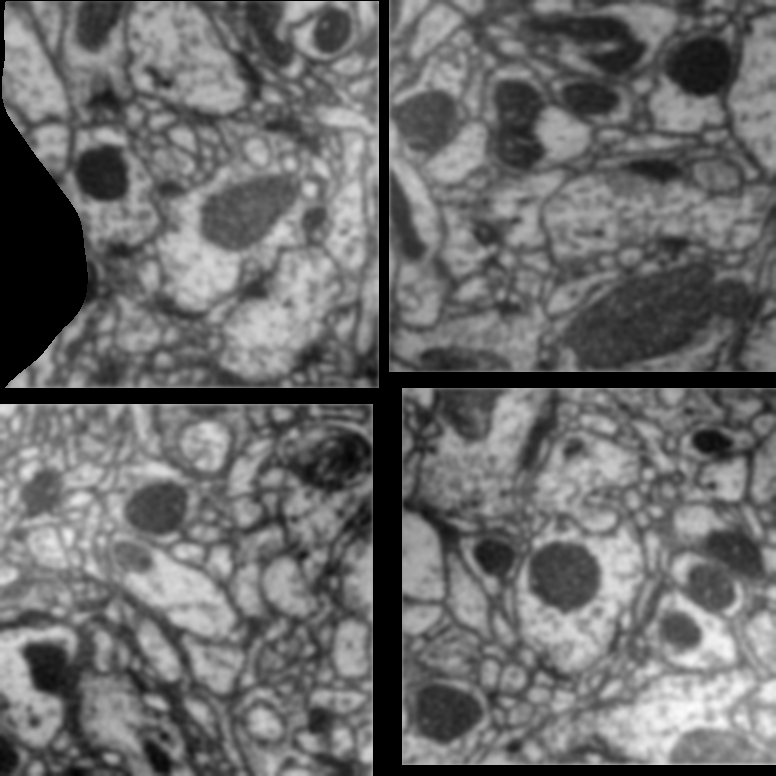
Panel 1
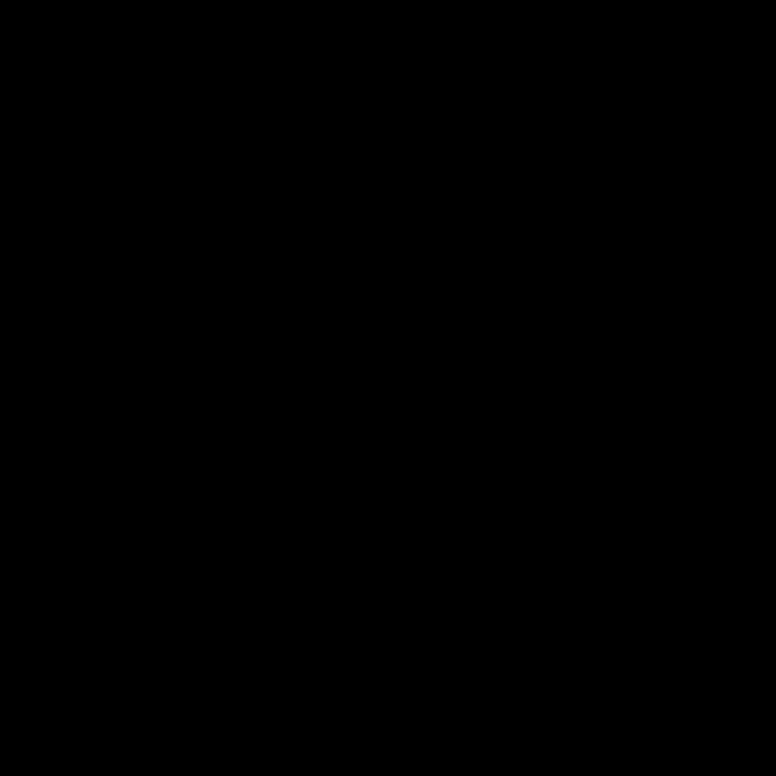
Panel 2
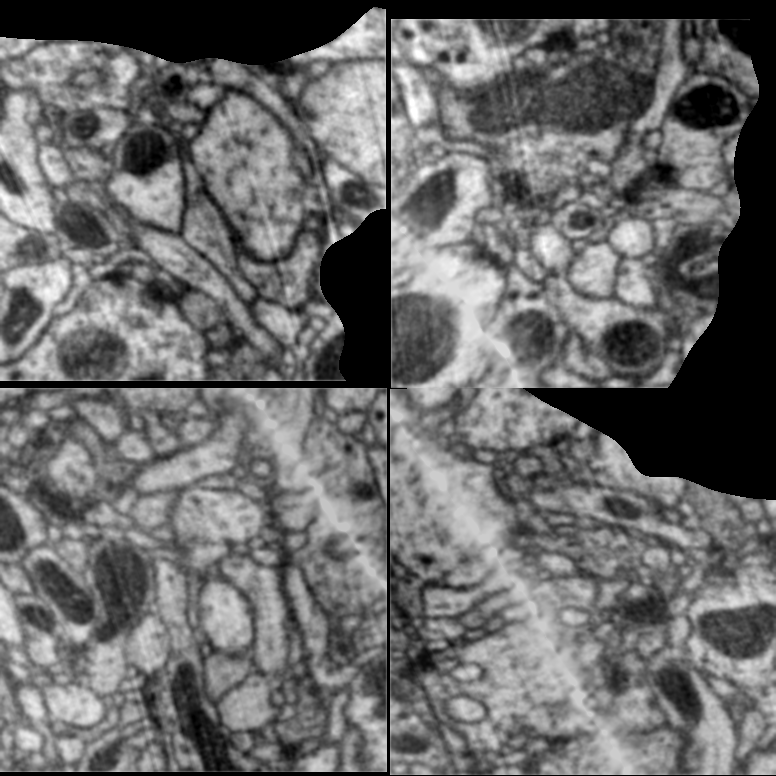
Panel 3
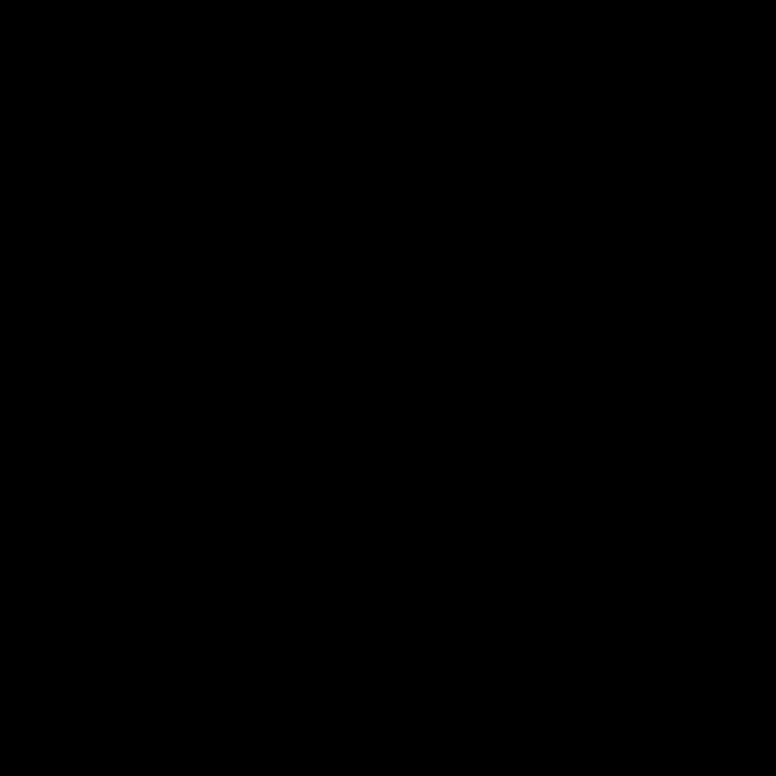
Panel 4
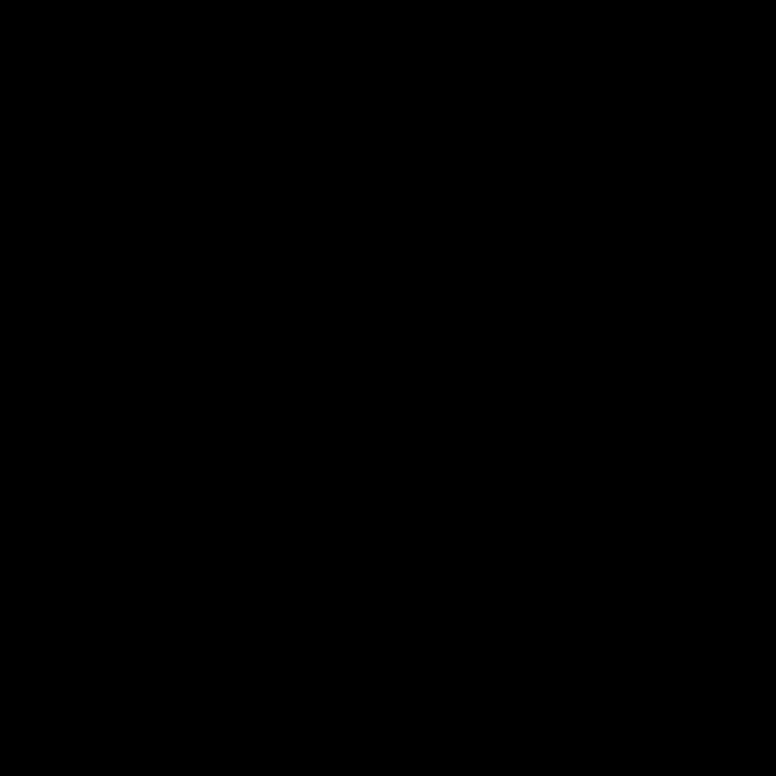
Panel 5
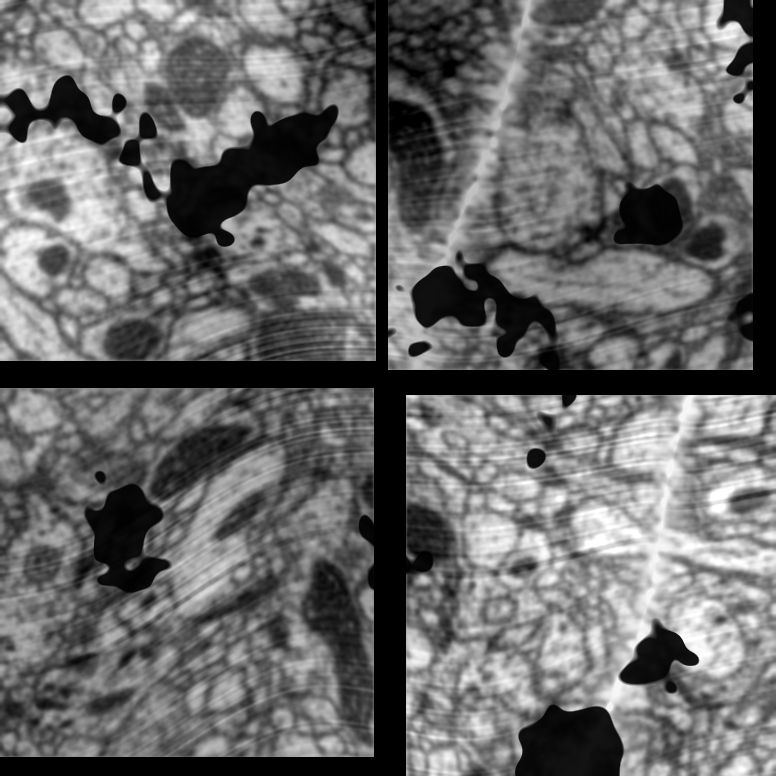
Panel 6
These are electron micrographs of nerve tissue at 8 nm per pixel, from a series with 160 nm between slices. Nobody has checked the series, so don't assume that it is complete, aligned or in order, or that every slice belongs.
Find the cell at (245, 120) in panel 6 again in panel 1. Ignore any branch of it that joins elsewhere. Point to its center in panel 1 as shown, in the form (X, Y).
(284, 582)

